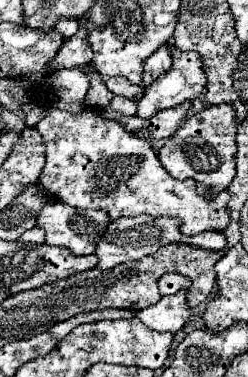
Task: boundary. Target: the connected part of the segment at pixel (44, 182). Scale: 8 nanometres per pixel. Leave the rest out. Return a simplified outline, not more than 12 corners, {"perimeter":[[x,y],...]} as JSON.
{"perimeter":[[99,109],[37,125],[37,187],[77,209],[225,231],[207,199]]}

